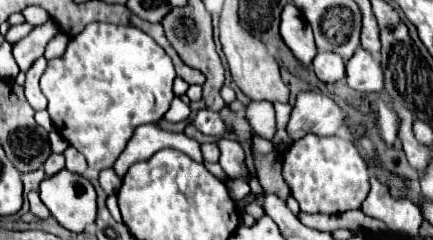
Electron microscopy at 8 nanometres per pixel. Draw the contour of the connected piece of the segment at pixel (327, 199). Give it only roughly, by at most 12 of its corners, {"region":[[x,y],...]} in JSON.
{"region":[[305,135],[283,153],[301,211],[359,209],[369,169],[353,141]]}

